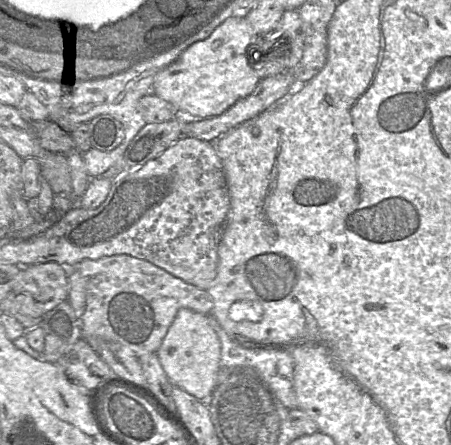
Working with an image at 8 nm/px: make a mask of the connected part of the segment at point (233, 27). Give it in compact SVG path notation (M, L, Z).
M245 17L227 19L208 38L192 44L175 62L157 74L154 94L170 102L177 111L187 112L196 118L205 119L221 115L239 99L251 94L260 81L246 55L247 48L256 39L257 35Z

